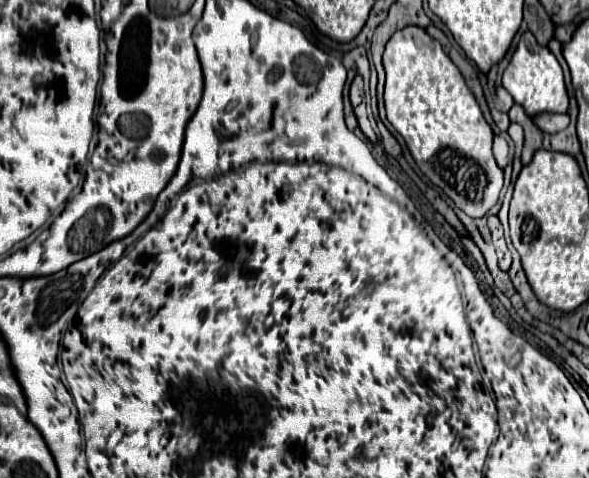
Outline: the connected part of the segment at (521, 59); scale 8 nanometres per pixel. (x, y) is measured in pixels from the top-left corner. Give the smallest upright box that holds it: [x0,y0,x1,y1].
[502,32,568,116]

